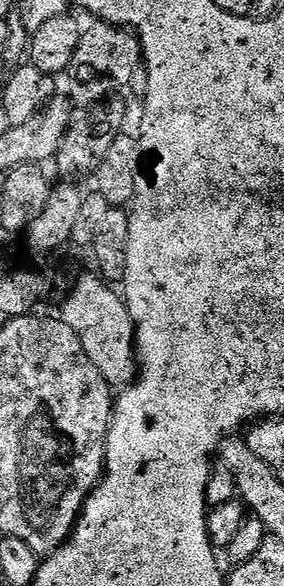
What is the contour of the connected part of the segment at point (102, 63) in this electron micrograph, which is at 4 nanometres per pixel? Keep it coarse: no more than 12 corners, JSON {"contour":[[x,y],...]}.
{"contour":[[104,22],[81,34],[73,96],[101,104],[143,68],[141,41]]}

